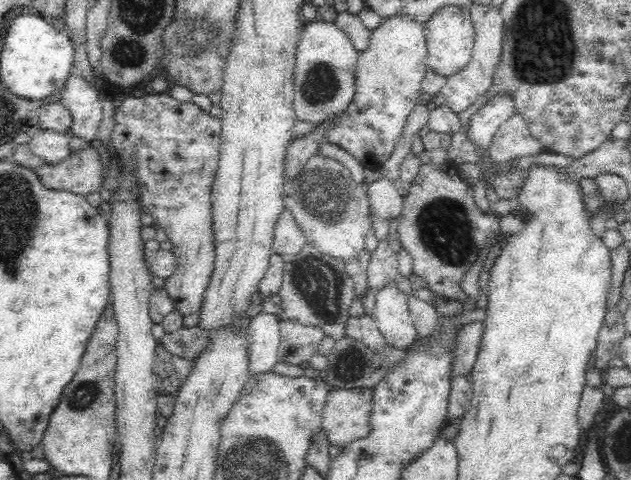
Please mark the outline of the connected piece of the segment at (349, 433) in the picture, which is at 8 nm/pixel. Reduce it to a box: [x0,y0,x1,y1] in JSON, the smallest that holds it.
[322,389,371,449]

